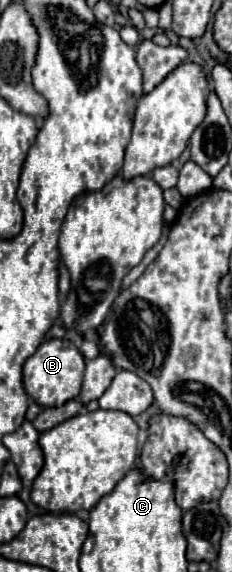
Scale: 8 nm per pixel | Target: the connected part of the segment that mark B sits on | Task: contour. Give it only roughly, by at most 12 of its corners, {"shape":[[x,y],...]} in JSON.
{"shape":[[46,340],[24,364],[24,390],[42,408],[82,386],[84,356]]}

